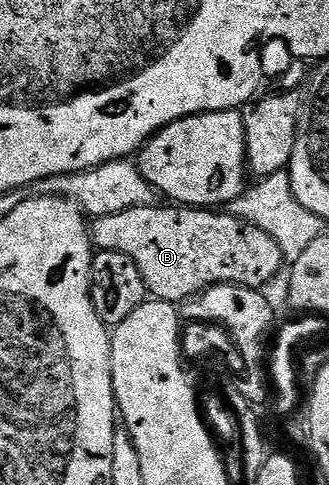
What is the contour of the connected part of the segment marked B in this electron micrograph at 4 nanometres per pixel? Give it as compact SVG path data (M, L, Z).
M157 204L142 208L126 208L114 216L97 218L91 223L93 247L97 251L122 252L134 260L149 295L153 299L173 304L183 304L189 298L210 286L234 284L253 288L267 287L267 282L285 265L283 252L270 236L256 226L214 208L197 208L179 204Z

